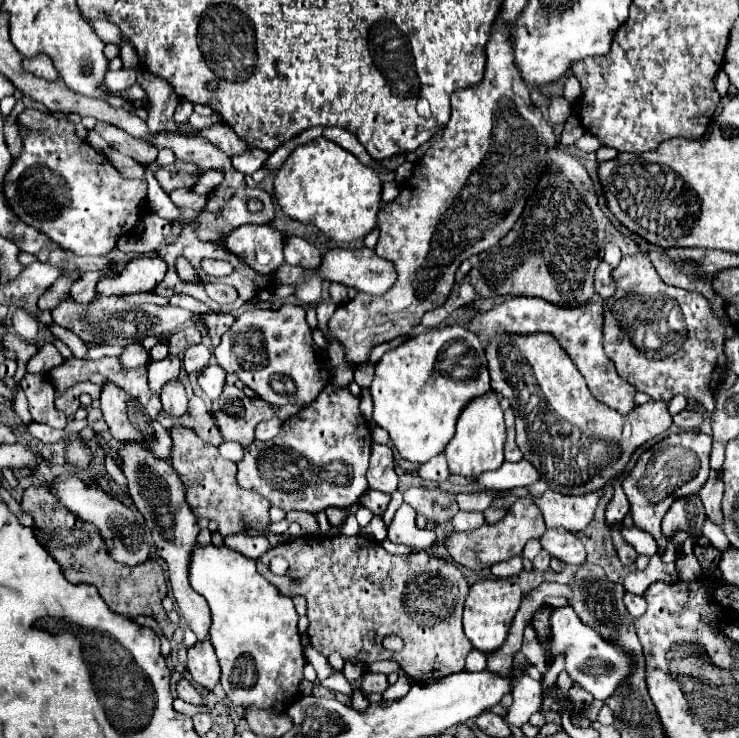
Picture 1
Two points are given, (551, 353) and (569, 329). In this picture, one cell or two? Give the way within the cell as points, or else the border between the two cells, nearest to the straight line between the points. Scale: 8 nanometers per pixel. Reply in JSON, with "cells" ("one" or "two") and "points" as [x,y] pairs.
{"cells":"two","points":[[531,335],[534,333],[549,333],[549,336],[554,336],[557,344],[560,344],[560,347],[564,349],[576,367]]}

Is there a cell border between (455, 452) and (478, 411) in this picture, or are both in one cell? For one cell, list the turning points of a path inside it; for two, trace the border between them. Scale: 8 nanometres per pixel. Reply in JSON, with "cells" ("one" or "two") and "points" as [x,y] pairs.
{"cells":"one","points":[[466,452]]}

